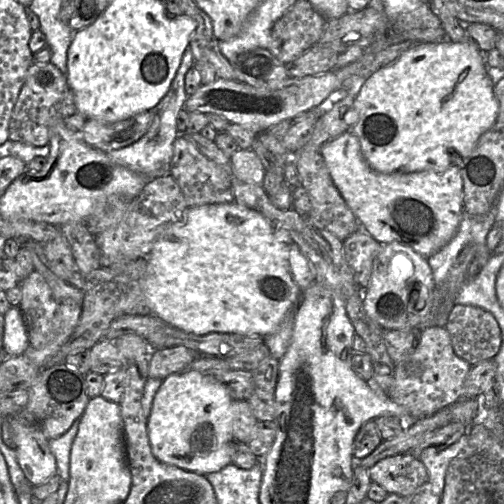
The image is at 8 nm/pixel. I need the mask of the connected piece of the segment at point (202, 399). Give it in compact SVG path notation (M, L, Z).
M186 369L167 376L153 398L147 422L148 438L154 456L162 463L204 476L231 464L234 440L232 403L233 399L226 387L214 375Z

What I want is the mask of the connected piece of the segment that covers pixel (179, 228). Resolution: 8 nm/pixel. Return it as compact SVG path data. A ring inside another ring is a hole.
M231 204L188 207L183 218L164 229L156 240L153 249L146 257L146 271L142 281L142 291L149 309L149 315L155 315L170 326L196 335L209 333L228 333L265 337L274 333L282 323L285 314L297 310L304 292L314 282L314 273L298 246L284 230L275 228L259 212Z

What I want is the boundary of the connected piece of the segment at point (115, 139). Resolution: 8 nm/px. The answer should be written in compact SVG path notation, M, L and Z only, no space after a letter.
M144 111L117 122L86 119L80 132L87 145L107 152L136 142L148 131L151 123L151 111Z

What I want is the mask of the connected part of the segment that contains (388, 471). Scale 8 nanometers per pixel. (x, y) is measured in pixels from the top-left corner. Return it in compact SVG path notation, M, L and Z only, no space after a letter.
M401 453L378 461L369 469L372 482L383 487L388 494L408 496L428 481L428 472L412 453Z

